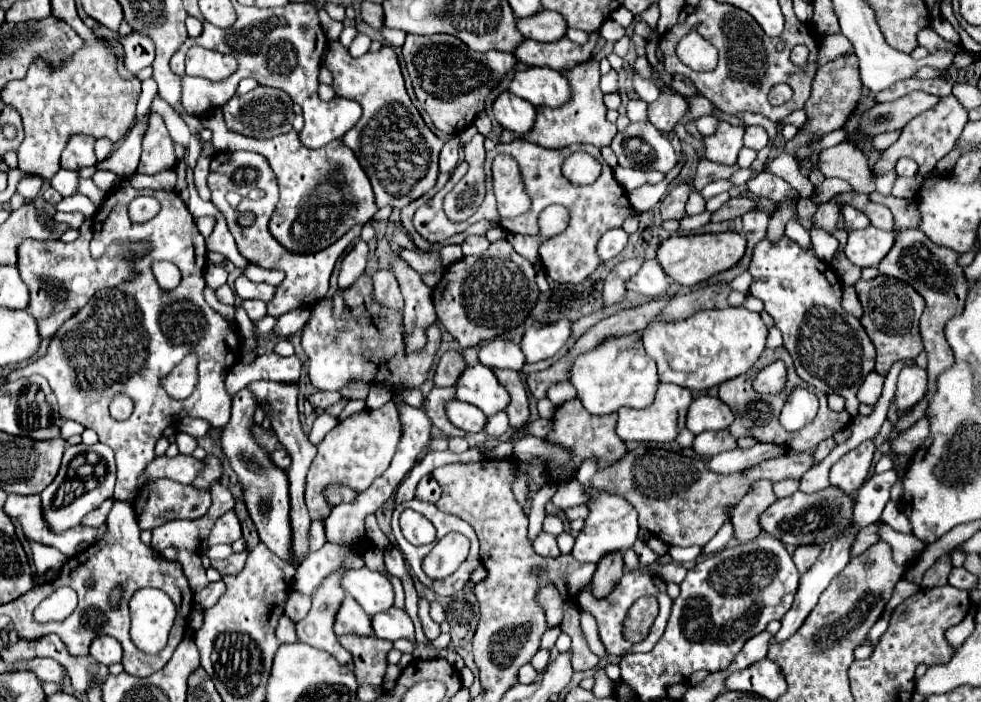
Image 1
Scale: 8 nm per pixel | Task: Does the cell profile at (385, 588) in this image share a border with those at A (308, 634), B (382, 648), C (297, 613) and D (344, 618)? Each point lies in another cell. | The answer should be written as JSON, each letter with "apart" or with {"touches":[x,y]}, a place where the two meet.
{"A":{"touches":[343,573]},"B":"apart","C":"apart","D":{"touches":[358,604]}}

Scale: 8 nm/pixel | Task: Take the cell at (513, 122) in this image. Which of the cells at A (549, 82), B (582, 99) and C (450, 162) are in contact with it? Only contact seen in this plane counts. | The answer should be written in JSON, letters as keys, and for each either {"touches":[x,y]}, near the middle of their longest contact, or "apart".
{"A":{"touches":[521,97]},"B":{"touches":[527,130]},"C":"apart"}

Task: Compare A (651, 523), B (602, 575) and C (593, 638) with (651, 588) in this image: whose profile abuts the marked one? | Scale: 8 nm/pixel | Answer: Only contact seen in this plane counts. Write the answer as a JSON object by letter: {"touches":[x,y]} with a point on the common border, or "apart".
{"A":"apart","B":{"touches":[608,593]},"C":{"touches":[598,628]}}

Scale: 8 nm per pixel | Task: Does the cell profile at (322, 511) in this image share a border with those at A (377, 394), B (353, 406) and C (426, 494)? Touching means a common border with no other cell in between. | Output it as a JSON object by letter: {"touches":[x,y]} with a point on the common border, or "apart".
{"A":{"touches":[379,406]},"B":{"touches":[351,414]},"C":"apart"}

